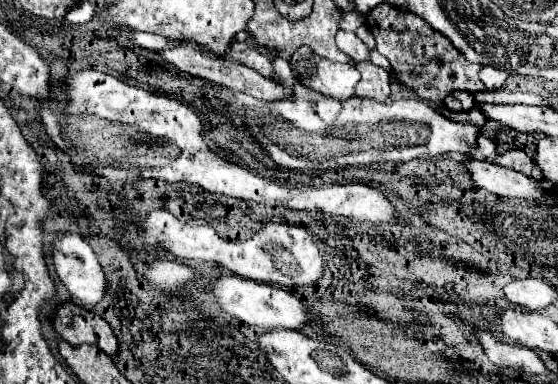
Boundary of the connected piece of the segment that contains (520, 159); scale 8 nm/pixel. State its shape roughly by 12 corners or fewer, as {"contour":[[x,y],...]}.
{"contour":[[521,149],[495,155],[491,163],[531,175],[535,167]]}

